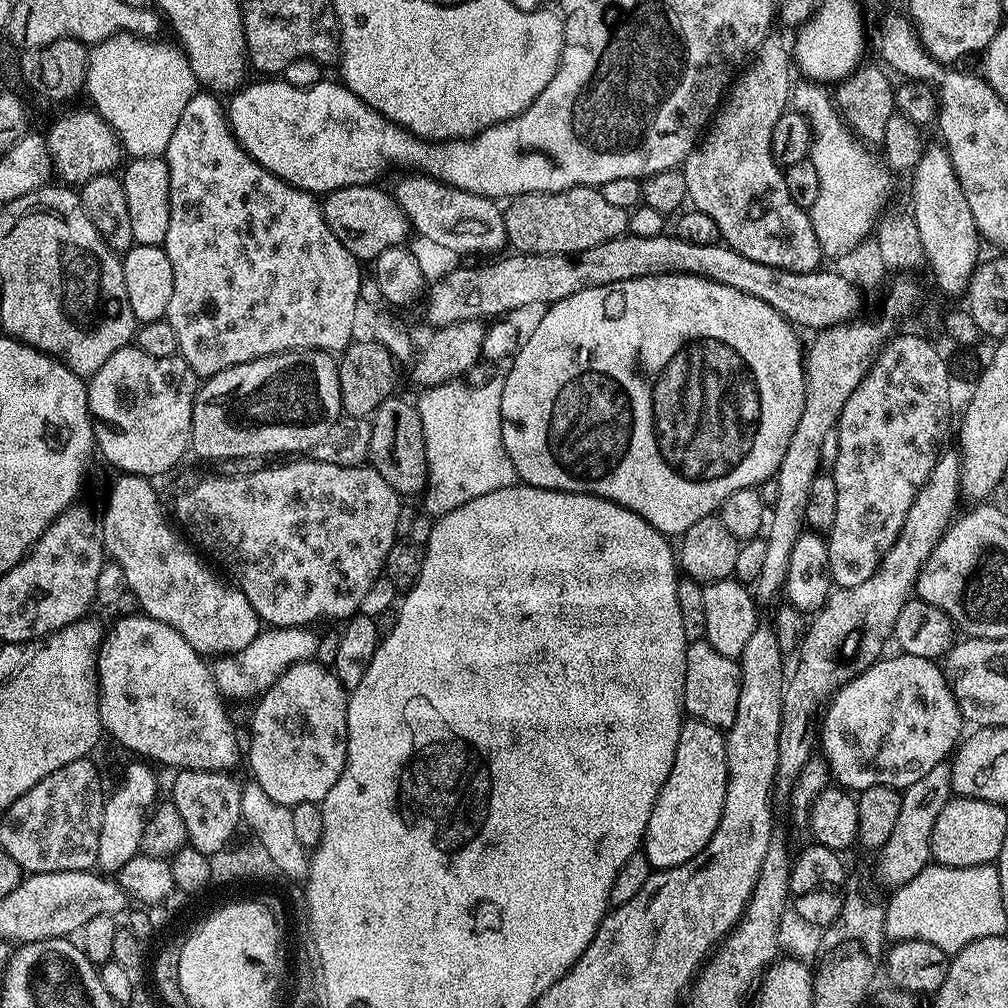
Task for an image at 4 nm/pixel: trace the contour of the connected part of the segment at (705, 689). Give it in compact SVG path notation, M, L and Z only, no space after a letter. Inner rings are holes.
M707 639L693 640L686 650L686 686L684 687L684 711L693 720L701 720L710 726L727 730L738 718L738 694L740 693L740 665L736 660L718 654Z

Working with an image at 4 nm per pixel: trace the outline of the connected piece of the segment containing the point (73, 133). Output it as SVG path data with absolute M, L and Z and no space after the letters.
M94 110L88 112L72 112L69 116L64 116L61 120L56 120L52 124L52 129L46 132L46 147L50 157L50 164L55 175L61 176L63 183L68 186L79 186L90 178L102 176L113 171L112 168L122 157L120 140L116 136L115 130L107 124Z

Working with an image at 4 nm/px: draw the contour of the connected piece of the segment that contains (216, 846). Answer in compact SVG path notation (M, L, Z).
M180 770L172 780L170 802L178 806L178 814L185 822L188 844L202 853L213 857L223 853L224 846L231 840L236 827L242 824L240 807L242 806L241 781L224 770L194 772Z

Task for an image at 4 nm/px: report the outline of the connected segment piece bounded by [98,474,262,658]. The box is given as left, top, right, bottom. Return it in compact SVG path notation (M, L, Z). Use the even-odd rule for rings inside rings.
M124 474L119 478L121 480L113 486L112 493L108 496L104 521L102 518L98 527L100 538L104 541L104 551L110 557L111 563L121 567L127 591L130 596L132 592L133 598L140 603L139 611L178 630L182 638L186 638L186 642L190 642L190 646L194 646L194 650L205 658L219 658L227 656L229 652L246 650L246 646L250 646L250 642L254 642L256 635L262 631L262 621L254 606L250 606L246 594L242 594L231 583L223 579L220 581L199 560L201 557L194 551L193 545L176 537L177 529L170 520L168 525L167 518L160 513L160 500L145 477Z

